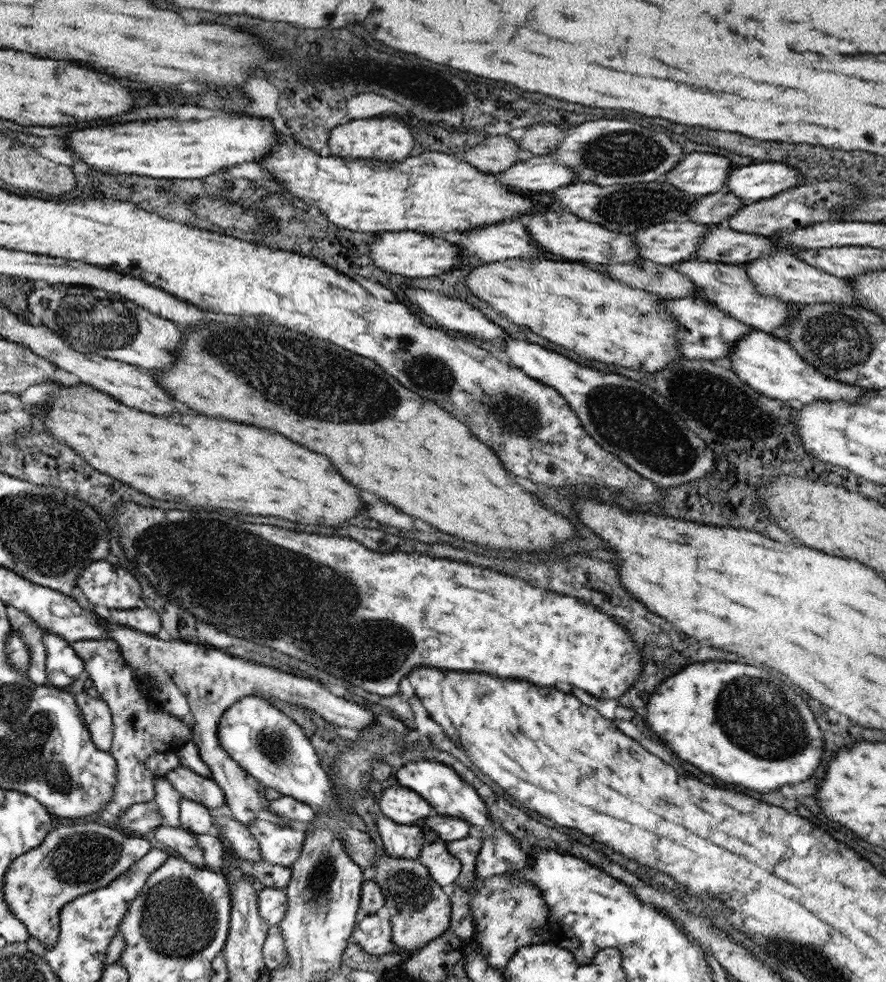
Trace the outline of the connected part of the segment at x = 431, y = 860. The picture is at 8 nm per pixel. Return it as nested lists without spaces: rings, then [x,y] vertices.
[[[426,827],[421,831],[424,834],[424,843],[418,860],[426,866],[434,881],[448,888],[462,877],[461,861],[448,851],[446,841],[440,839],[440,835],[434,830]]]

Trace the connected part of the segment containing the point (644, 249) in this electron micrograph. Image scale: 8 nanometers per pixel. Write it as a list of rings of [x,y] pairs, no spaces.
[[[664,222],[633,232],[634,242],[644,260],[672,265],[694,256],[712,225],[698,222]]]

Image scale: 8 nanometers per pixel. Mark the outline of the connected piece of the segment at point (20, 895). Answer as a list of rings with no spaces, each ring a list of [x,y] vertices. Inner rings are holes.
[[[98,823],[60,825],[46,834],[40,846],[20,854],[10,863],[5,876],[6,901],[16,918],[28,928],[29,935],[51,948],[51,946],[56,946],[60,938],[60,911],[77,897],[104,889],[105,886],[112,884],[121,874],[128,872],[136,862],[145,857],[150,849],[152,846],[148,841],[148,836],[133,837]]]

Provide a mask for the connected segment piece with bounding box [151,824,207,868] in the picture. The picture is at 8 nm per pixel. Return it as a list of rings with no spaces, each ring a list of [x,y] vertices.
[[[162,824],[156,827],[151,835],[156,838],[160,844],[164,844],[167,848],[174,848],[174,850],[180,852],[186,861],[205,868],[207,864],[205,851],[198,846],[198,840],[195,838],[195,835],[184,830],[181,826],[174,828]]]

